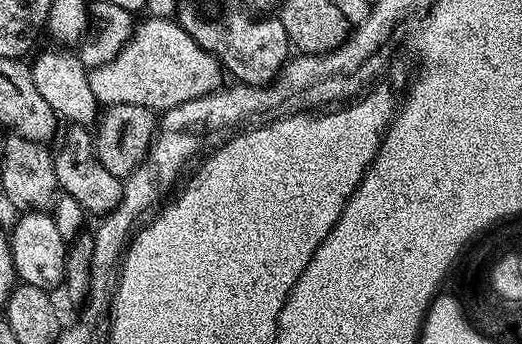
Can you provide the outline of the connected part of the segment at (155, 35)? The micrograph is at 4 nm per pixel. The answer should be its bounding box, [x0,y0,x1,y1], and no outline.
[88,16,226,112]

